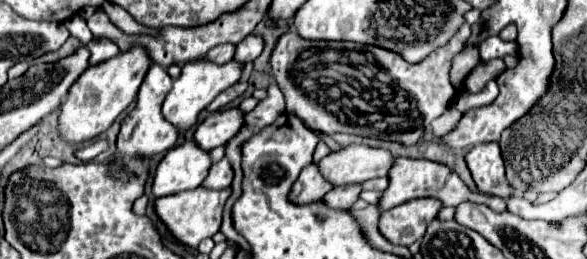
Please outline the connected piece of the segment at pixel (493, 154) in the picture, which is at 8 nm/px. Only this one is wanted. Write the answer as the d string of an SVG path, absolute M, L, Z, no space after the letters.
M496 142L474 146L466 154L468 168L480 192L494 194L500 198L510 198L514 188L506 180L504 160L500 156L500 146Z

